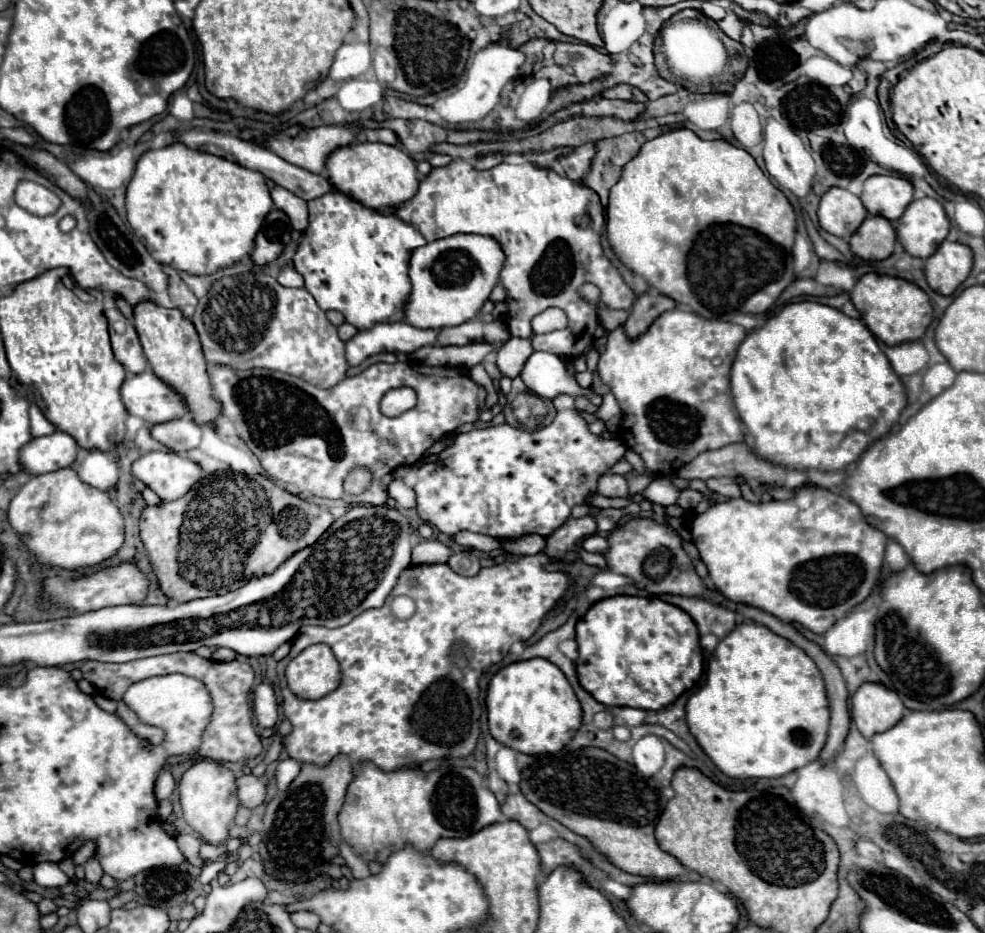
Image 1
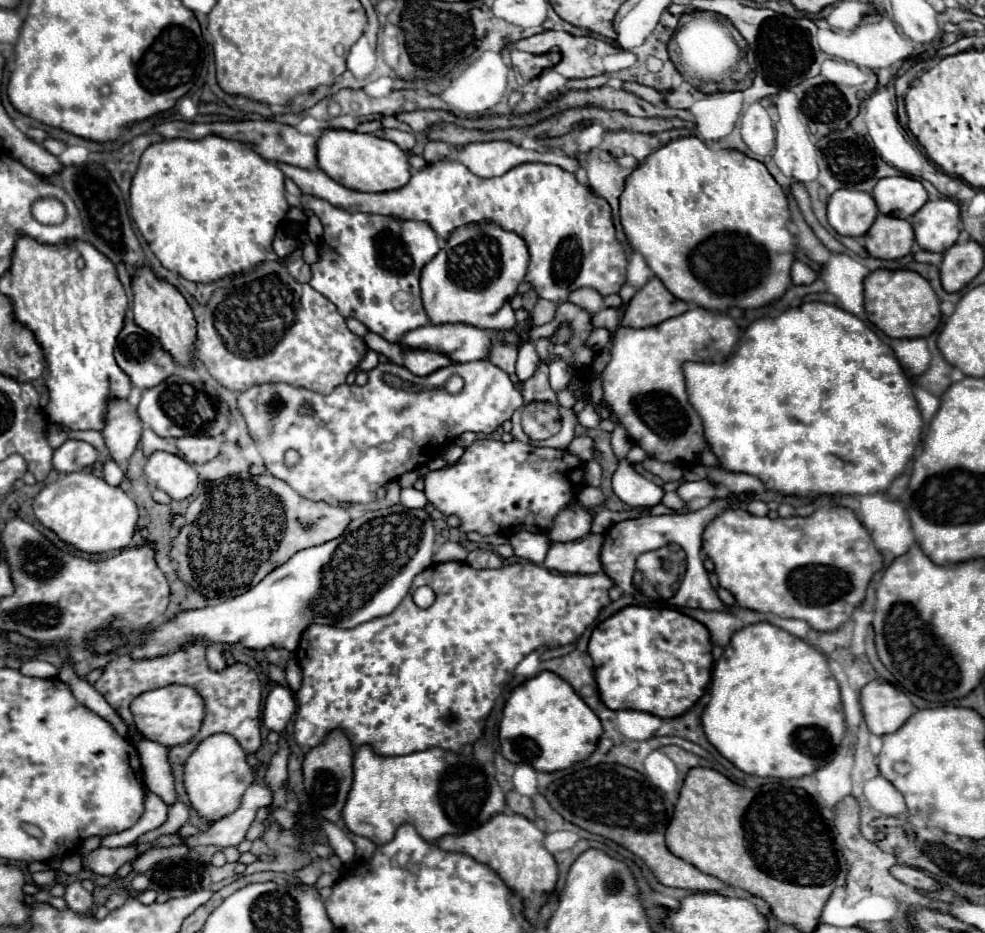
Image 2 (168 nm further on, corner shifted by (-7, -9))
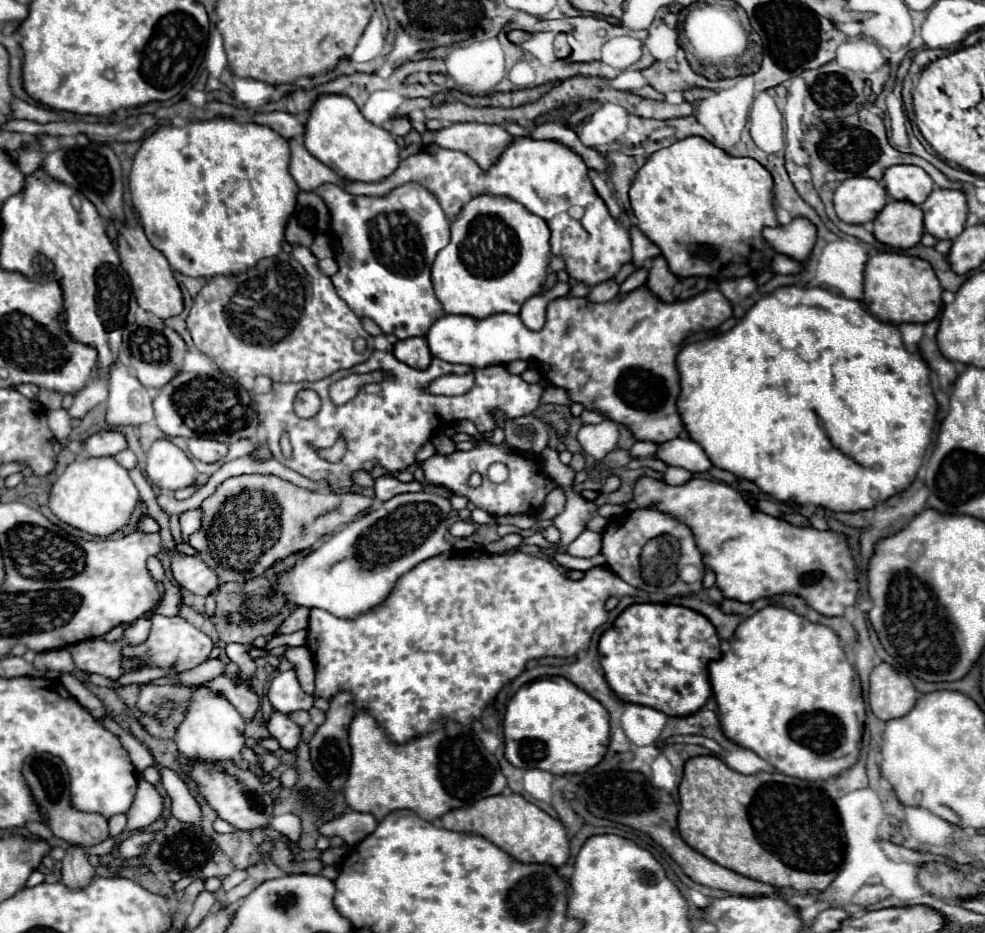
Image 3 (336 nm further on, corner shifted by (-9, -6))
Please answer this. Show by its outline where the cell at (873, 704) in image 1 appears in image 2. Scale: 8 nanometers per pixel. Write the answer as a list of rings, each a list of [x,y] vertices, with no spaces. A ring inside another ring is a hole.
[[[886,680],[868,682],[862,688],[860,706],[870,732],[878,736],[896,732],[900,724],[904,724],[904,720],[916,712],[916,706],[910,702],[910,698]]]

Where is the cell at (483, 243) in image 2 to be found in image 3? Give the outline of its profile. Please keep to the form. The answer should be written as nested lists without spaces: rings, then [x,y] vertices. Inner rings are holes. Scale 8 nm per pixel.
[[[480,195],[462,207],[450,229],[450,243],[436,255],[436,261],[432,263],[432,285],[446,313],[470,315],[476,319],[484,319],[494,313],[516,315],[528,297],[544,289],[546,267],[550,261],[550,231],[540,217],[534,217],[516,201],[510,201],[508,197]]]

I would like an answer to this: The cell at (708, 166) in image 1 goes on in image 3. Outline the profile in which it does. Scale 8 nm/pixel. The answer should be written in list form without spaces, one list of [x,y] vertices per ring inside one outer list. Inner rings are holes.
[[[686,137],[682,141],[676,141],[674,145],[670,147],[664,147],[660,149],[658,153],[652,153],[648,157],[648,161],[640,167],[640,171],[636,173],[634,177],[634,183],[630,187],[630,207],[632,207],[632,213],[636,215],[636,225],[638,229],[662,251],[662,257],[668,261],[668,267],[670,271],[676,275],[676,277],[708,277],[710,281],[714,283],[722,283],[722,281],[728,281],[728,279],[740,279],[740,277],[758,277],[764,269],[770,267],[770,261],[772,257],[776,255],[776,251],[764,241],[762,237],[762,229],[764,227],[778,227],[778,219],[776,219],[776,211],[774,211],[774,179],[772,175],[768,173],[768,169],[764,165],[760,165],[756,159],[750,159],[750,157],[732,157],[728,155],[724,149],[712,145],[710,141],[706,141],[704,137]]]

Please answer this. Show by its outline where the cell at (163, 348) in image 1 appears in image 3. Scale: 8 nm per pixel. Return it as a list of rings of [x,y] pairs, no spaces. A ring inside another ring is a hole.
[[[124,225],[120,229],[120,235],[118,235],[118,253],[120,253],[120,259],[122,259],[122,267],[126,269],[130,281],[132,281],[132,289],[134,289],[134,295],[136,295],[136,301],[138,305],[156,315],[158,319],[170,319],[170,317],[176,317],[184,311],[184,299],[182,299],[182,291],[172,275],[172,269],[170,269],[170,263],[166,261],[166,257],[154,249],[150,245],[150,241],[146,239],[144,231],[140,227],[128,227]]]

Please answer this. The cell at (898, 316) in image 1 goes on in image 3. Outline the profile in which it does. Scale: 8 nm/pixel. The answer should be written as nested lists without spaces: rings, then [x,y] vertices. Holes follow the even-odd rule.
[[[878,253],[868,259],[864,271],[864,303],[884,323],[930,323],[942,309],[942,287],[928,261],[898,253]]]

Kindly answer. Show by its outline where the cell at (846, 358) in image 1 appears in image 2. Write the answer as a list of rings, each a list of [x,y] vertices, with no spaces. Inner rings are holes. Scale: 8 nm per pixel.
[[[804,302],[798,308],[790,308],[776,318],[764,316],[754,320],[754,324],[742,334],[738,348],[734,354],[724,360],[722,364],[710,364],[710,362],[684,362],[684,376],[686,376],[686,390],[688,390],[688,402],[698,412],[702,424],[704,424],[704,440],[708,440],[710,450],[716,454],[720,466],[730,472],[744,472],[750,476],[760,478],[764,484],[770,484],[774,492],[784,496],[800,496],[800,498],[818,498],[818,496],[834,496],[834,494],[864,494],[864,492],[884,492],[890,488],[892,480],[898,478],[906,466],[908,460],[914,456],[916,444],[922,436],[922,414],[918,410],[918,402],[914,398],[912,380],[900,368],[900,362],[896,360],[892,348],[878,338],[874,330],[870,330],[858,316],[824,302]]]

